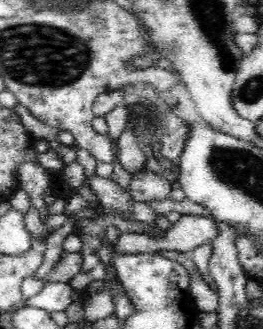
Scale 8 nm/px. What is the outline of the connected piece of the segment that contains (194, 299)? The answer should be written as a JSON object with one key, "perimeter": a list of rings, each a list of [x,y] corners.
{"perimeter":[[[185,252],[179,255],[181,264],[190,275],[190,295],[189,300],[193,303],[198,312],[215,312],[218,309],[218,295],[203,280],[197,265],[193,262],[192,252]]]}

